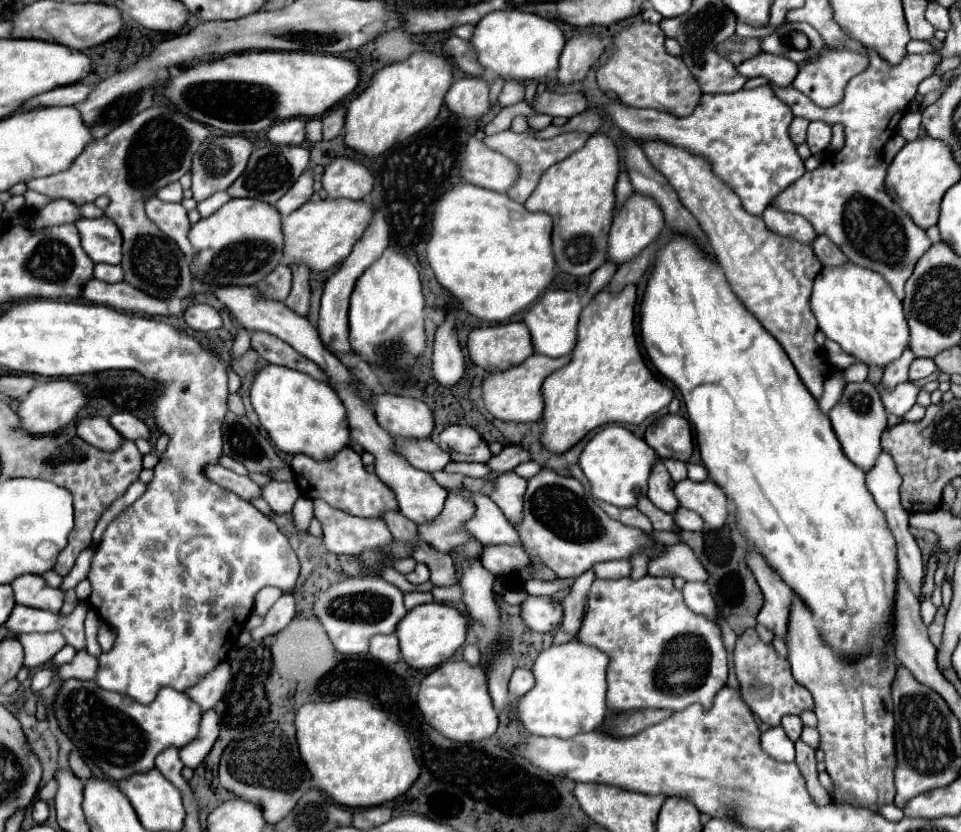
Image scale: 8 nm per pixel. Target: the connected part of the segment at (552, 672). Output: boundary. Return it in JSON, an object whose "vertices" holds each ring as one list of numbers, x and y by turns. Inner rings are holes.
{"vertices":[[580,641,544,649,532,667,536,685,516,703,522,727,532,735,556,735,560,739,594,731,606,717,606,665,608,657,602,651]]}

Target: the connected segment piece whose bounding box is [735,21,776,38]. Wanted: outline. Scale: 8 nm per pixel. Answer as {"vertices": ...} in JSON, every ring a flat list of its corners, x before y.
{"vertices":[[737,22,735,34,741,37,755,37,764,38,772,34,776,30,776,27,768,26,763,28,754,28,746,24]]}

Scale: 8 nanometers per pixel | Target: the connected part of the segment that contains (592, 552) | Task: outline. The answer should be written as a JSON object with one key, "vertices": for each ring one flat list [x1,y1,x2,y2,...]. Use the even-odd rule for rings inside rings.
{"vertices":[[542,469,538,475,528,479,528,491,524,495,524,519,518,533,526,551,530,555,538,555,546,565,532,566,532,572,542,581,552,581,556,575,578,577,600,561,628,559,638,553,654,559,656,555,664,553,664,547,644,531,622,525,620,521,608,517,586,493,578,479,558,475,552,469]]}

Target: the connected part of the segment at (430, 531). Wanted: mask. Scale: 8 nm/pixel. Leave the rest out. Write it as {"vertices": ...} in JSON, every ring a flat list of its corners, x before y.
{"vertices":[[452,493,444,503,444,511,440,513,440,519,418,527,420,539,440,551,448,551,448,547,464,545,472,539,472,535,464,529,464,525,468,519,474,517,474,513,476,513,476,505,472,497,466,497,462,493]]}

